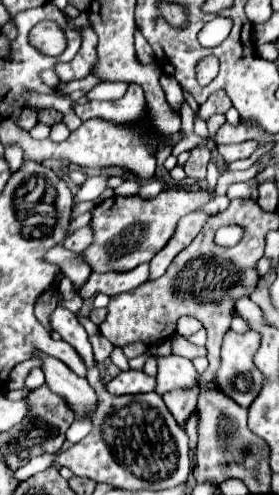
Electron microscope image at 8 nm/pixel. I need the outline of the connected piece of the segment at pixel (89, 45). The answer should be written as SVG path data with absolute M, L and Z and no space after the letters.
M75 26L73 28L81 34L81 48L77 52L77 56L67 62L67 64L57 64L57 74L61 78L61 82L71 82L71 80L81 80L85 76L89 76L97 64L97 36L91 28L81 28Z

